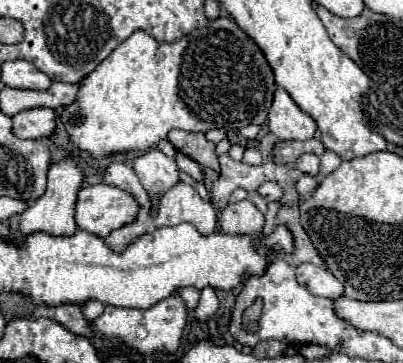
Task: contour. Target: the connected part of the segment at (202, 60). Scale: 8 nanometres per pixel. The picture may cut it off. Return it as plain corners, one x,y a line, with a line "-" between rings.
217,18
205,28
193,30
189,36
171,44
157,42
143,30
133,32
93,72
89,72
79,86
75,102
59,108
57,116
71,142
79,150
101,160
111,154
145,152
165,140
173,128
189,132
207,132
213,128
237,132
249,124
263,124
273,102
273,92
273,70
259,46
231,18

